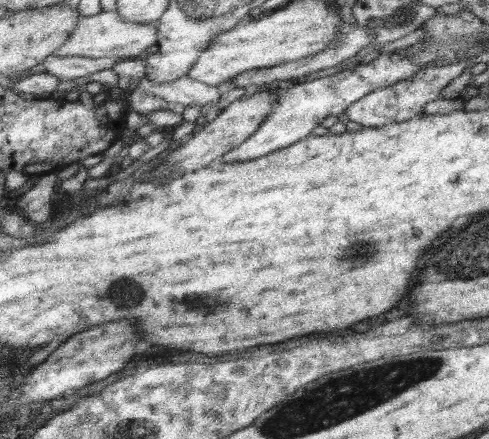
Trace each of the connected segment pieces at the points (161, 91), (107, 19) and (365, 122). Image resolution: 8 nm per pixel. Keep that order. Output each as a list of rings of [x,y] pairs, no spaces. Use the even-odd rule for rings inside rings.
[[[145,74],[144,77],[137,80],[134,90],[143,90],[147,94],[165,98],[167,102],[179,102],[187,109],[191,105],[214,107],[219,98],[217,87],[191,80],[189,76],[183,76],[168,83],[155,83]]]
[[[103,11],[93,16],[79,17],[79,23],[75,31],[71,31],[71,36],[58,51],[57,56],[87,56],[91,58],[103,57],[144,57],[149,46],[158,44],[158,22],[130,22],[123,20],[123,16],[117,11]]]
[[[455,62],[445,65],[437,65],[419,69],[415,75],[399,81],[398,83],[375,89],[373,92],[362,96],[358,101],[349,104],[344,113],[348,120],[357,122],[363,127],[382,127],[389,123],[398,123],[415,117],[421,111],[424,104],[440,98],[441,90],[445,88],[445,82],[451,82],[455,74],[461,74],[466,65],[463,62]]]

